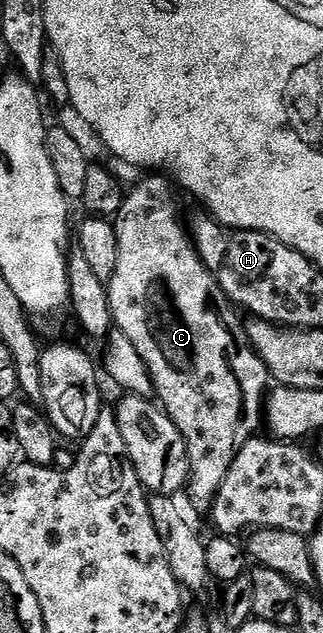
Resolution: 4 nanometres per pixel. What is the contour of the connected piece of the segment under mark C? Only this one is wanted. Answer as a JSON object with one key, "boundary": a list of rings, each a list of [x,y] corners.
{"boundary":[[[161,173],[146,175],[149,176],[134,191],[126,194],[115,216],[119,262],[107,284],[111,313],[116,330],[122,331],[127,341],[135,345],[139,357],[143,357],[143,365],[147,365],[153,382],[156,402],[171,417],[187,445],[187,495],[193,498],[199,510],[208,512],[219,493],[219,485],[223,485],[231,469],[231,461],[235,461],[239,449],[258,434],[257,426],[262,426],[271,376],[249,343],[246,324],[243,319],[241,323],[238,308],[229,302],[193,247],[183,219],[181,223],[181,207],[173,192],[174,184]]]}

